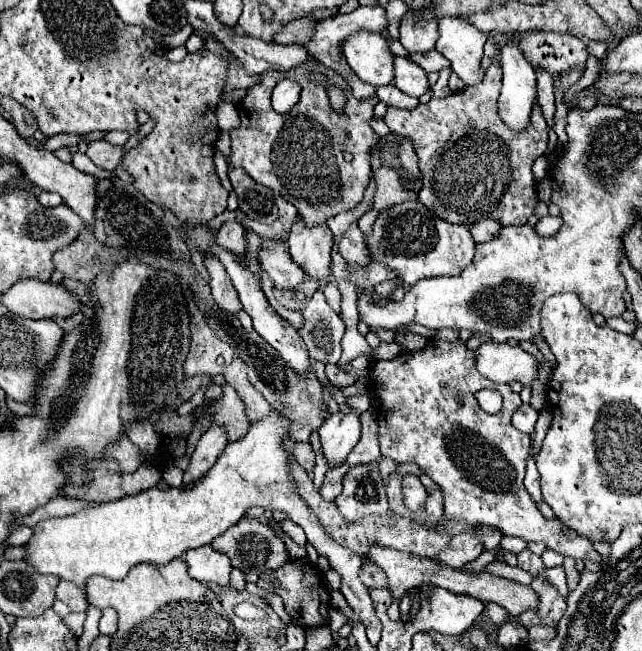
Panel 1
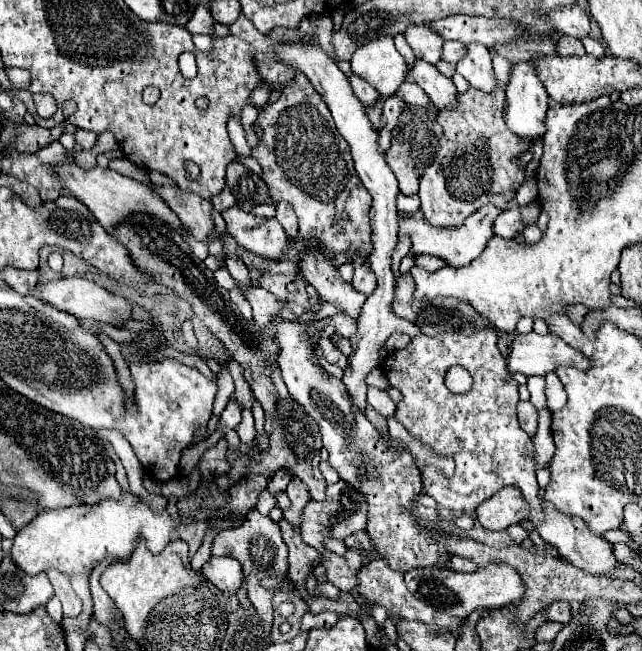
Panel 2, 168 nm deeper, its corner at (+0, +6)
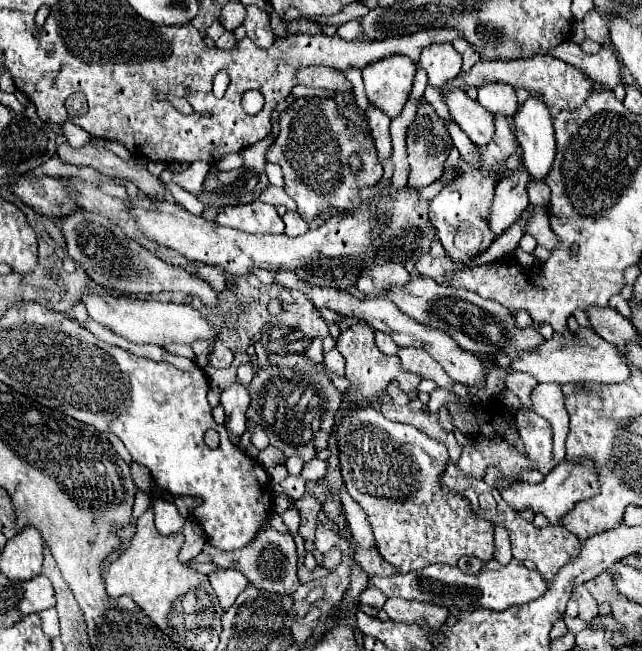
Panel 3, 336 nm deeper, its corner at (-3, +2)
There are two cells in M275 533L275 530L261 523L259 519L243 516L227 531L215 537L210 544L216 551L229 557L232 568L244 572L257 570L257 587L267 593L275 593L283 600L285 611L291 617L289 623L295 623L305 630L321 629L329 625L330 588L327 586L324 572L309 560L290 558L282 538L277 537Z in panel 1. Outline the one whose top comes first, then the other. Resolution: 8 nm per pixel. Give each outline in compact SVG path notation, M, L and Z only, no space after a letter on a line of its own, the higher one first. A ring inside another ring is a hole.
M243 516L239 522L229 527L227 531L215 537L210 544L216 551L229 557L232 568L244 572L254 569L260 574L261 571L275 570L281 567L290 558L282 538L277 537L275 533L275 530L261 523L259 519Z
M289 558L281 567L275 570L261 571L257 587L275 593L283 601L287 615L291 617L289 623L295 623L303 629L321 629L329 625L330 594L325 574L319 567L310 563L309 560Z

